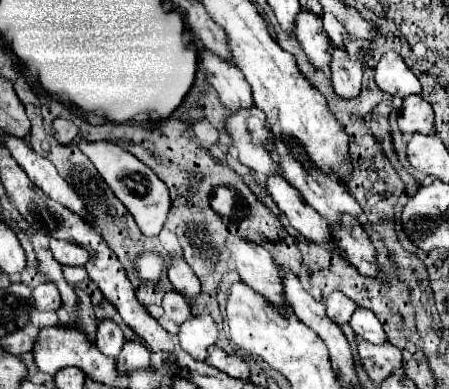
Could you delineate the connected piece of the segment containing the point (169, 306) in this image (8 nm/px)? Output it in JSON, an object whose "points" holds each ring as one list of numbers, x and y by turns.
{"points":[[168,291,164,295,162,307,164,307,164,319,176,321,178,325,190,317,190,303,178,291]]}

